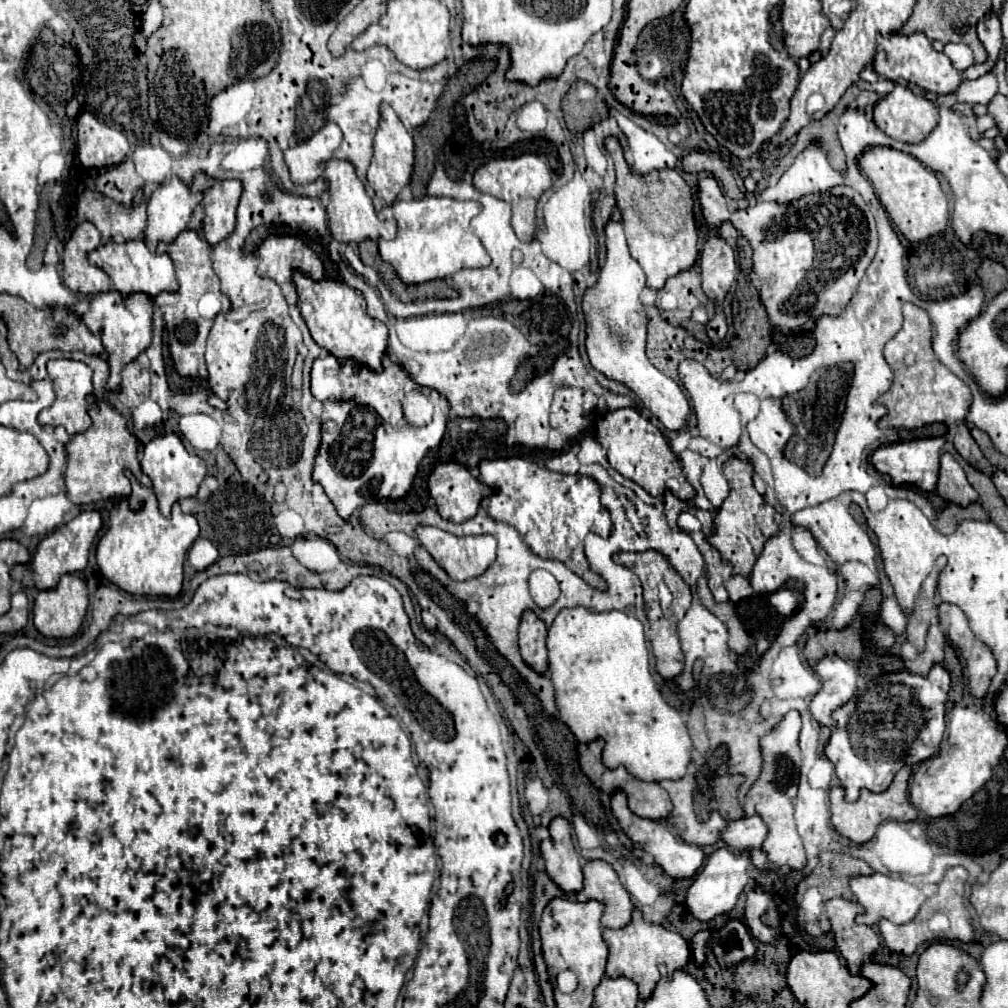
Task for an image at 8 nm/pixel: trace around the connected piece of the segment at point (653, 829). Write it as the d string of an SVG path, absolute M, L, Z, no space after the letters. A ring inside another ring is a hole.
M616 791L612 795L612 813L614 817L618 819L618 825L622 827L622 831L634 841L638 843L646 853L650 853L656 863L666 871L666 875L670 875L672 879L690 879L696 875L696 871L702 867L702 861L704 861L704 849L698 847L698 845L690 845L686 841L680 841L676 839L668 827L664 827L662 823L658 821L652 821L652 819L644 819L644 817L638 817L634 815L630 809L628 809L628 803L626 803L626 795L622 795L622 791Z

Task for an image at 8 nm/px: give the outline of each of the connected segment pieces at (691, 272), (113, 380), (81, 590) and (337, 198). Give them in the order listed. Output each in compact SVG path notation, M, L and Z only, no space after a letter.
M698 263L692 269L680 271L678 275L674 275L666 281L664 289L658 291L656 307L658 307L660 315L670 325L682 325L696 339L708 343L708 339L704 335L704 325L694 321L694 311L696 309L706 309L708 317L714 317L716 311L714 311L714 301L702 289Z
M108 291L102 295L96 295L90 301L88 313L82 315L84 325L100 325L100 335L102 335L102 345L108 353L108 367L110 375L106 381L106 391L108 393L118 393L120 383L122 383L122 369L132 363L148 345L150 345L150 335L152 335L152 299L146 299L146 295L130 295L130 299L118 297L116 291Z
M64 575L56 589L40 591L36 595L36 601L34 601L34 625L46 637L68 639L68 637L74 637L80 631L86 609L88 609L86 583L78 575Z
M330 159L320 163L322 167L322 177L328 183L328 193L330 193L330 203L326 207L326 215L328 215L328 225L332 231L332 237L340 243L360 243L364 239L378 239L378 217L372 205L372 199L368 197L364 183L356 177L354 167L350 161L344 159Z

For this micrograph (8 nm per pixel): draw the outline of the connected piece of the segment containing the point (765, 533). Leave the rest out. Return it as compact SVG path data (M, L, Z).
M730 457L724 463L724 477L730 483L730 495L726 497L726 501L716 513L716 519L714 519L716 533L710 535L708 543L722 555L724 561L732 565L736 575L742 575L748 579L758 555L762 553L766 539L778 533L778 525L774 523L774 509L764 501L764 497L752 485L752 465L748 461Z

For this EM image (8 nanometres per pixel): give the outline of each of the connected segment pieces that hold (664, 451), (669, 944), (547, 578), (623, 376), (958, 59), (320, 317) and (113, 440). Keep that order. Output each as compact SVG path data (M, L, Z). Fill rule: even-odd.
M624 407L624 409L608 411L606 415L598 417L596 419L596 441L608 451L610 465L626 479L632 479L634 483L644 487L652 497L658 497L666 491L668 479L678 479L680 481L680 489L676 491L678 499L682 499L682 501L694 499L696 491L684 479L678 457L672 453L666 437L654 423L650 423L646 417L642 417L636 409Z
M638 909L632 913L630 925L626 925L624 929L604 929L602 937L610 949L606 975L612 979L616 979L616 977L632 979L638 985L638 995L642 1001L646 1001L650 997L656 983L660 981L660 977L662 977L658 971L660 965L666 965L668 971L672 973L676 969L682 969L690 959L690 947L682 935L678 935L670 929L664 929L662 925L646 923Z
M542 569L532 571L528 585L530 585L530 597L540 609L552 607L556 603L556 599L560 597L558 581L554 579L554 575L550 571L542 571Z
M610 221L606 225L608 257L600 271L596 285L588 287L582 297L582 311L586 319L586 353L592 367L608 379L630 387L642 403L660 419L668 431L682 431L688 427L690 403L680 385L660 373L646 357L646 313L638 299L646 285L646 275L636 259L630 257L622 223Z
M948 43L946 47L944 47L943 52L948 55L948 59L952 61L952 65L960 72L968 69L970 65L975 64L972 50L962 43ZM962 59L964 59L964 61L962 61Z
M294 275L300 311L312 333L312 339L338 357L340 361L354 361L356 367L368 367L372 371L382 371L382 357L388 349L388 329L366 313L366 301L358 289L352 289L338 281L314 283L306 275Z
M94 395L88 397L88 413L92 417L90 429L84 433L72 435L66 443L68 453L68 467L64 471L64 485L66 485L66 497L74 505L88 505L104 499L116 497L128 497L130 495L130 481L124 475L124 471L132 471L132 475L138 481L144 481L146 475L140 469L138 463L138 445L136 437L128 431L126 419L110 407L104 399L98 399Z

